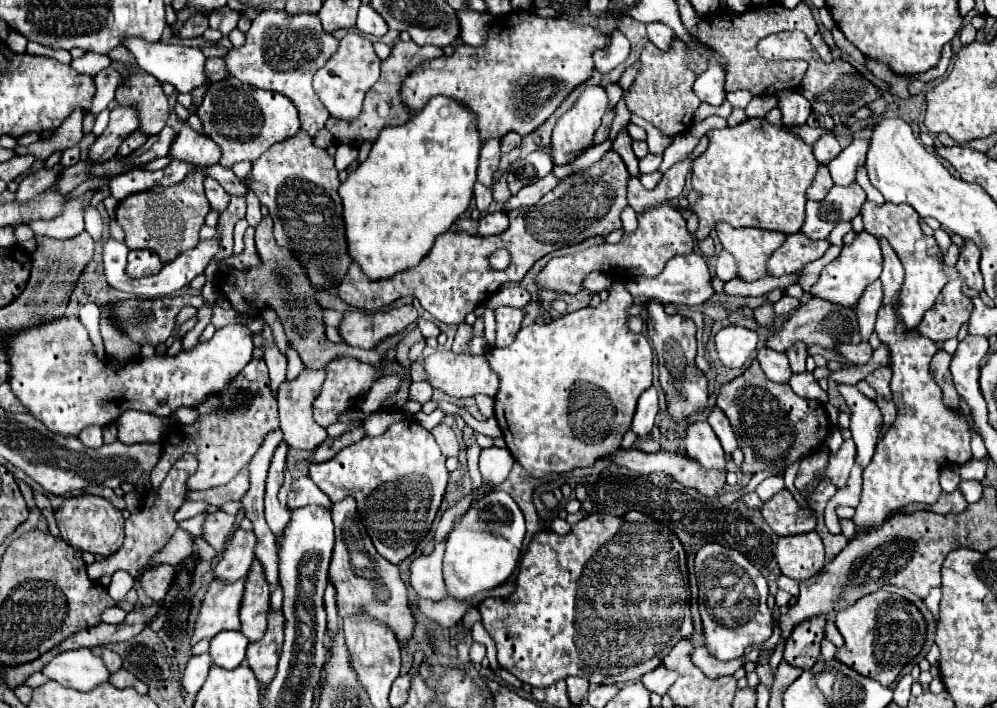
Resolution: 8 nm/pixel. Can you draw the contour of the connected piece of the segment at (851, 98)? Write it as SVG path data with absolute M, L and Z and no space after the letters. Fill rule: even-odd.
M811 59L809 69L801 79L799 91L805 95L805 99L813 107L813 113L817 115L853 115L863 105L869 105L871 101L881 97L881 91L843 59L835 59L829 65L821 59Z

